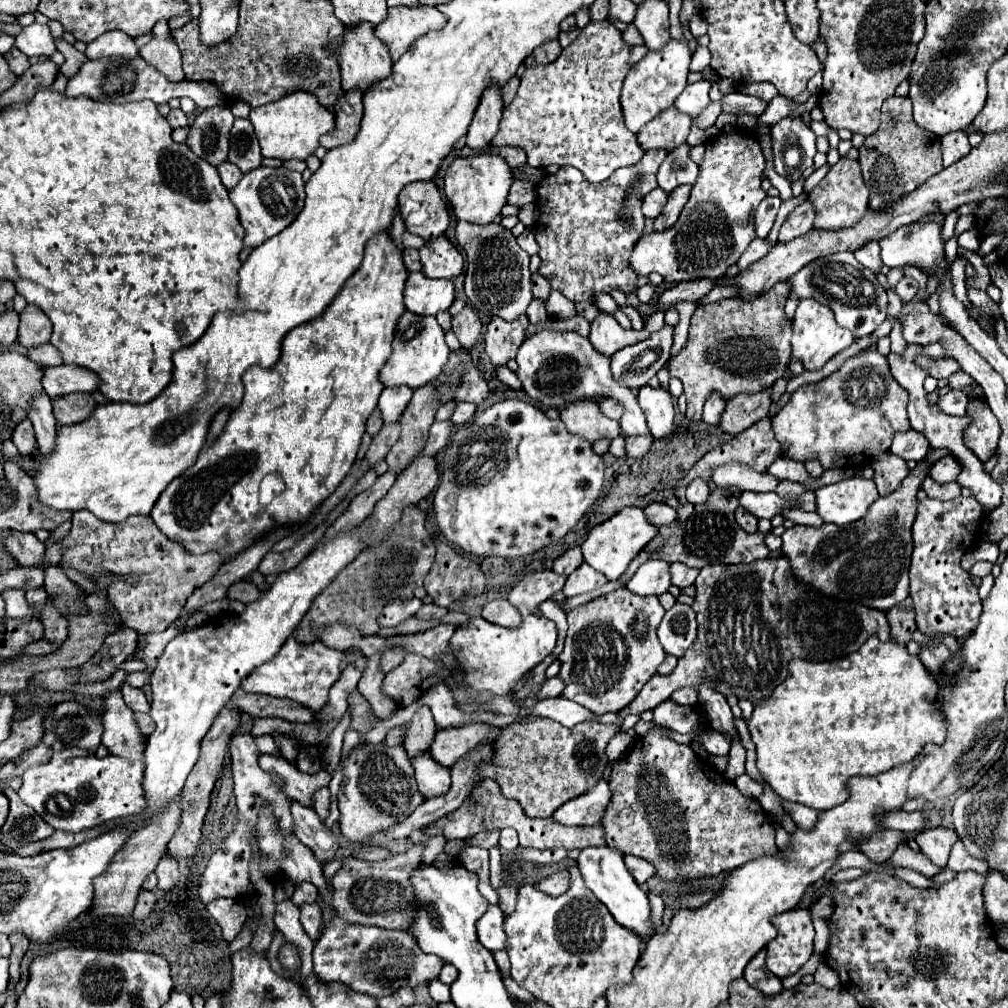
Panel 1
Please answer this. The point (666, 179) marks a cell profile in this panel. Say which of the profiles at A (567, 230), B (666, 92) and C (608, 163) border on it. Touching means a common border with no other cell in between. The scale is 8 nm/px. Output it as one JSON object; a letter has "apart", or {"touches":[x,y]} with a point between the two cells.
{"A":{"touches":[659,167]},"B":"apart","C":"apart"}

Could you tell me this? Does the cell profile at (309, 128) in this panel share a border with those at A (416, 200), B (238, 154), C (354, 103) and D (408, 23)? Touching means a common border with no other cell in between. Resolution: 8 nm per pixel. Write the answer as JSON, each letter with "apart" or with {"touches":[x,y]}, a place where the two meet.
{"A":"apart","B":{"touches":[256,137]},"C":{"touches":[332,130]},"D":"apart"}

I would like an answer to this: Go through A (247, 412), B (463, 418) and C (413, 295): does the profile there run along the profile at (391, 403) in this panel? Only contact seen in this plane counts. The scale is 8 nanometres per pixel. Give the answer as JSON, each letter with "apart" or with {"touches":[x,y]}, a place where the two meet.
{"A":{"touches":[379,396]},"B":"apart","C":"apart"}

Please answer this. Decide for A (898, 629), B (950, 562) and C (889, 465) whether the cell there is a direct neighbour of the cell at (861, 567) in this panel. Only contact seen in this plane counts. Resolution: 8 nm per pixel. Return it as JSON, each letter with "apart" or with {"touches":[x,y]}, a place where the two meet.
{"A":{"touches":[896,604]},"B":{"touches":[912,547]},"C":{"touches":[897,487]}}

